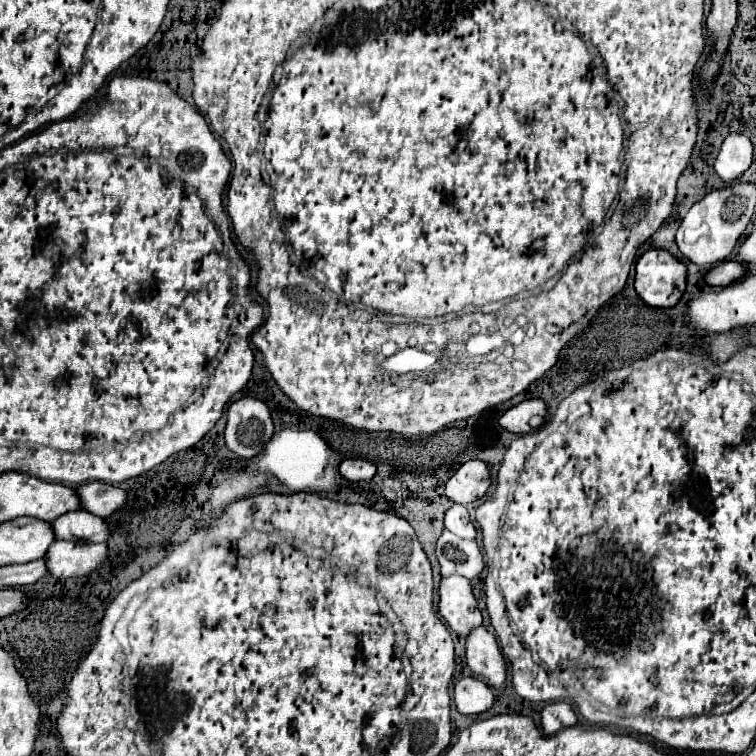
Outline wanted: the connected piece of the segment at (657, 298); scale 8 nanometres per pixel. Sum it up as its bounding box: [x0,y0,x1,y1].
[635,250,685,308]

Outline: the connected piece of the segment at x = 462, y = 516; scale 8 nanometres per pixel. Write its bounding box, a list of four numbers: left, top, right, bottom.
[445,504,477,538]

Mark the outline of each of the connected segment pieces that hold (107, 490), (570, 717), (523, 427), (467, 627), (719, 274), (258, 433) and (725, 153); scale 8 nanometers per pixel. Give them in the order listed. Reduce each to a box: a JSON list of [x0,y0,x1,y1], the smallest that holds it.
[[75,482,127,518],[541,702,577,736],[499,400,547,434],[439,576,481,636],[705,260,747,286],[225,396,273,458],[715,134,753,184]]

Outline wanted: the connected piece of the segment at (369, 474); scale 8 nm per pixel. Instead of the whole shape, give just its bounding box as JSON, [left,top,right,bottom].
[339,458,375,482]

